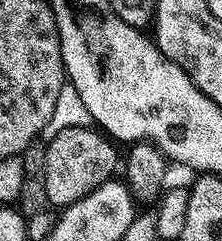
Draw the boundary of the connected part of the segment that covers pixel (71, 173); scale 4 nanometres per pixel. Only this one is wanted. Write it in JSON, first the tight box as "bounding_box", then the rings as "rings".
{"bounding_box":[44,127,119,209],"rings":[[[79,127],[63,129],[57,136],[46,144],[47,151],[47,171],[44,182],[47,184],[47,197],[49,205],[61,209],[72,202],[87,196],[95,187],[101,186],[103,182],[110,180],[114,176],[114,169],[119,165],[118,146],[106,135],[93,127]]]}

